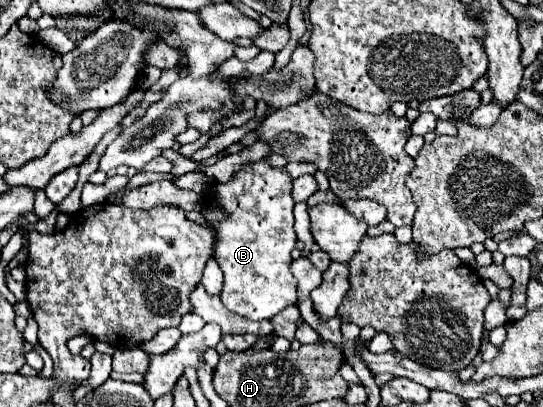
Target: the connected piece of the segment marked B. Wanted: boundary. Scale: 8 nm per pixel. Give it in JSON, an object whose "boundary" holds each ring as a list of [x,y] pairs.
{"boundary":[[[260,159],[246,163],[230,181],[212,183],[206,195],[226,213],[226,217],[214,225],[214,259],[224,273],[224,291],[220,297],[226,309],[252,321],[262,321],[296,305],[296,279],[290,273],[290,251],[296,245],[290,173]]]}

